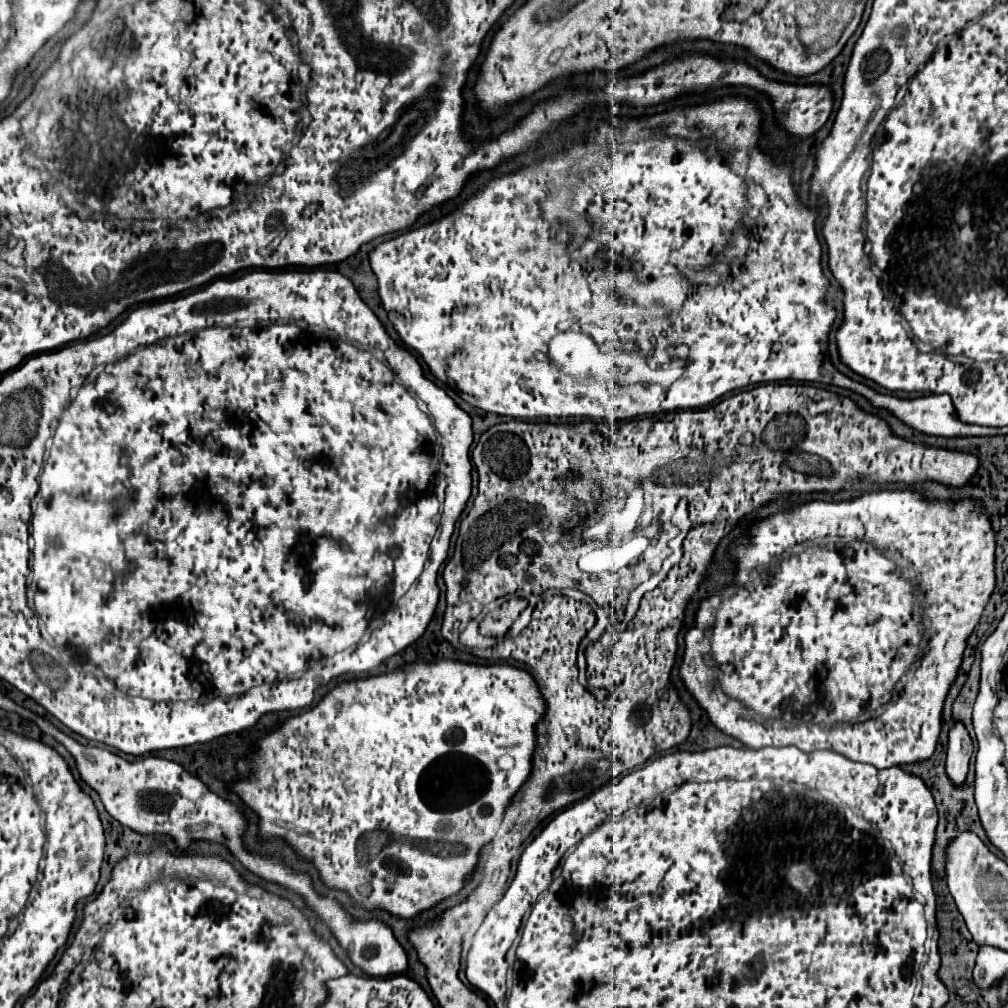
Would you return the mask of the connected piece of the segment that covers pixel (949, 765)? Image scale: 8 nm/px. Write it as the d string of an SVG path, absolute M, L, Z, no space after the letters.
M955 721L949 729L945 769L955 785L963 785L967 775L967 765L973 753L973 741L961 721Z

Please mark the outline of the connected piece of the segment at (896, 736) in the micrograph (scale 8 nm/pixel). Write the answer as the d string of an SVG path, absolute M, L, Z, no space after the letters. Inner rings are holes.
M879 491L879 493L867 493L867 495L863 495L863 497L859 497L859 499L853 499L853 501L841 501L841 503L829 503L829 501L813 501L813 503L803 503L803 505L799 505L799 507L795 507L795 509L791 509L791 511L787 511L787 513L777 513L777 515L771 515L771 517L767 517L767 519L763 519L763 521L755 521L755 522L753 522L753 523L752 523L752 524L751 524L751 525L750 525L750 530L749 530L749 533L748 533L748 536L747 536L747 537L746 537L746 538L743 538L743 539L742 539L742 540L740 540L740 541L738 541L738 542L735 542L735 543L734 543L734 544L732 544L732 545L731 545L731 546L730 546L730 548L729 548L729 554L730 554L730 557L731 557L731 558L732 558L732 559L734 559L734 561L735 561L735 565L736 565L736 567L735 567L735 576L734 576L734 580L738 580L738 570L740 570L740 569L741 569L741 571L743 571L743 573L745 573L745 575L749 575L749 577L747 577L747 581L745 581L745 589L741 589L741 591L737 591L737 595L735 595L735 597L732 597L732 590L731 590L731 589L730 589L730 588L731 588L731 586L728 586L728 587L725 587L725 588L724 588L724 589L722 589L722 590L721 590L721 591L720 591L720 592L718 592L718 593L717 593L717 594L715 594L715 596L710 596L710 597L708 597L708 598L706 598L706 599L705 599L705 600L703 600L703 601L702 601L702 603L701 603L701 604L700 604L700 607L699 607L699 609L698 609L698 611L697 611L697 613L696 613L696 616L695 616L695 624L694 624L694 626L693 626L693 627L692 627L692 629L691 629L691 630L690 630L690 631L689 631L689 632L688 632L688 633L687 633L687 635L685 635L685 653L683 653L683 665L681 665L681 679L683 679L683 683L685 683L685 687L687 687L687 689L689 689L689 691L691 691L691 693L693 693L693 697L695 697L695 699L697 699L697 703L699 703L699 705L701 705L701 707L703 707L703 709L705 709L705 711L707 711L707 713L709 713L709 717L711 717L711 721L713 721L713 725L715 725L715 727L717 727L717 729L721 729L721 731L723 731L723 733L727 733L727 735L731 735L731 737L735 737L735 739L739 739L739 741L741 741L741 743L743 743L743 745L745 745L745 747L749 747L749 749L761 749L761 747L785 747L785 745L793 745L793 747L799 747L799 749L801 749L801 751L817 751L817 749L829 749L829 751L835 751L835 753L841 753L841 755L845 755L845 757L849 757L849 759L853 759L853 761L859 761L859 763L869 763L869 765L873 765L873 767L877 767L877 769L885 769L885 767L891 767L891 765L901 765L901 763L913 763L913 761L923 761L923 759L929 759L929 757L931 757L931 755L933 755L933 751L935 751L935 743L937 743L937 739L939 739L939 729L941 729L941 707L943 707L943 701L945 701L945 697L947 697L947 691L949 691L949 687L951 687L951 681L953 681L953 679L955 679L955 677L957 677L957 669L959 669L959 665L961 665L961 659L963 659L963 651L965 651L965 641L967 641L967 637L969 637L969 635L971 635L971 631L973 631L973 629L975 629L975 625L977 625L977 621L979 621L979 617L981 617L981 613L983 613L983 609L985 609L985 603L987 603L987 601L989 601L989 595L991 595L991 593L993 593L993 589L995 589L995 571L993 571L993 561L995 561L995 539L993 539L993 531L991 531L991 523L989 523L989 521L987 521L987 517L985 517L985 513L983 513L983 509L981 509L981 505L979 505L979 503L973 503L973 501L963 501L963 503L959 503L959 505L951 505L951 503L939 503L939 501L937 501L937 503L933 503L933 505L929 505L929 503L925 503L925 501L923 501L923 497L919 497L919 495L917 495L917 493L911 493L911 491ZM797 543L799 543L799 545L801 545L801 543L819 543L819 545L815 545L815 547L809 547L809 549L805 549L805 551L801 551L801 553L793 553L793 551L795 551L795 547L793 547L793 545L797 545ZM875 547L883 547L883 549L887 549L887 551L891 551L891 549L893 549L893 551L897 551L897 553L899 553L899 555L901 555L901 557L903 557L903 559L905 559L905 561L909 561L909 565L911 565L911 567L917 567L917 585L919 585L919 589L915 589L915 581L911 581L911 579L901 579L901 577L899 577L899 575L897 575L897 573L895 573L895 567L897 567L897 565L895 565L895 561L891 561L891 559L887 559L887 557L885 557L885 555L881 555L881 553L879 553L879 549L875 549ZM919 591L921 591L921 593L925 593L925 607L923 607L923 601L921 601L921 599L919 599L919 597L917 597L917 593L919 593ZM921 615L923 615L923 617L927 617L927 621L929 621L929 625L931 625L931 639L929 639L929 643L927 643L927 647L925 647L925 651L923 651L923 655L921 655L921 659L920 659L920 660L919 660L919 662L918 662L918 663L917 663L917 664L918 664L918 672L917 672L917 664L916 664L916 665L915 665L915 667L910 667L910 669L909 669L909 670L908 670L908 671L907 671L907 672L905 672L905 675L904 675L904 676L903 676L903 678L902 678L902 680L901 680L901 683L903 683L903 685L904 685L904 689L903 689L903 690L902 690L902 691L901 691L901 693L900 693L900 695L899 695L899 698L898 698L898 699L897 699L897 700L893 700L893 699L892 699L892 700L890 700L890 701L889 701L889 699L891 699L891 697L893 697L893 685L895 685L895 683L897 683L897 681L899 681L899 677L901 677L901 675L903 675L903 669L907 669L907 665L913 665L913 663L915 663L915 661L917 661L917 657L919 657L919 647L917 647L917 645L919 645L919 639L921 639L921 637L923 637L923 627L921 627L921 623L919 623L919 619L921 619ZM709 653L711 653L711 655L713 655L713 663L715 663L715 667L717 667L717 669L719 669L719 675L717 675L717 679L719 679L719 683L721 683L721 685L717 685L717 683L715 683L715 681L717 681L717 679L715 679L715 672L716 672L716 670L715 670L715 668L714 668L714 666L713 666L713 665L711 665L711 663L709 663L709 659L705 659L705 657L709 657ZM725 693L727 693L727 695L729 695L729 697L731 697L731 699L739 699L739 701L741 701L741 703L743 703L743 705L747 705L747 707L749 707L749 709L751 709L751 711L753 711L753 713L757 713L757 717L763 717L763 719L769 719L769 717L773 717L773 719L775 719L775 717L781 717L781 715L783 715L783 709L791 709L791 713L795 713L795 711L797 711L797 717L799 717L799 715L801 715L801 717L803 717L803 719L805 719L805 721L799 721L799 723L797 723L797 725L795 725L795 727L783 727L783 725L767 725L767 723L763 723L763 721L757 721L757 719L753 719L753 717L751 717L751 715L749 715L749 713L748 713L748 712L747 712L747 709L746 709L746 708L745 708L745 707L744 707L744 706L743 706L743 705L741 705L741 703L739 703L739 701L729 701L729 697L727 697L727 695L725 695ZM883 701L889 701L889 702L888 702L888 703L887 703L887 704L886 704L886 705L885 705L885 706L886 706L886 707L884 707L884 709L883 709L883 714L882 714L882 715L881 715L881 716L880 716L880 717L873 717L873 715L875 715L875 713L877 713L877 711L879 711L879 709L881 709L881 707L883 707ZM865 715L869 715L869 719L867 719L867 721L863 721L863 723L835 723L835 725L833 725L833 727L829 727L829 725L831 725L831 721L861 721L861 719L863 719L863 717L865 717Z

